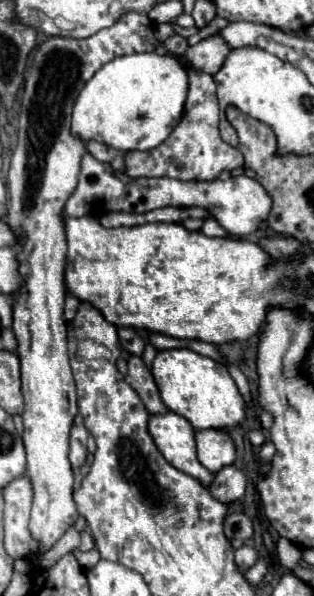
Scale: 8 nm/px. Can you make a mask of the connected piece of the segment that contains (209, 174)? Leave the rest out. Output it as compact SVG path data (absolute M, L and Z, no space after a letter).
M189 68L189 94L185 100L185 114L171 136L149 152L125 152L125 174L131 178L169 176L177 180L215 180L223 170L243 166L243 154L225 144L219 136L219 106L213 76Z

